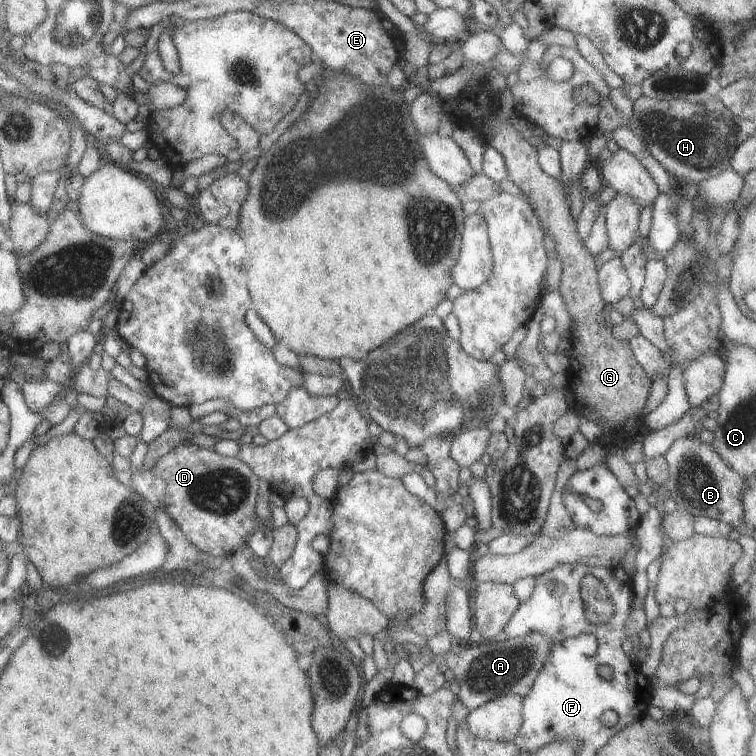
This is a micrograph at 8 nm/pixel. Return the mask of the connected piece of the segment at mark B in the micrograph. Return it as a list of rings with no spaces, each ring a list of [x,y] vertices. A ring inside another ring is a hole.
[[[697,433],[691,436],[685,434],[676,438],[662,455],[668,466],[668,477],[664,484],[665,489],[671,500],[675,502],[677,510],[688,512],[693,517],[717,519],[722,523],[728,524],[733,530],[743,522],[743,507],[741,506],[740,494],[745,484],[749,483],[750,480],[731,470],[720,459],[720,456],[713,452],[711,446],[699,440]]]

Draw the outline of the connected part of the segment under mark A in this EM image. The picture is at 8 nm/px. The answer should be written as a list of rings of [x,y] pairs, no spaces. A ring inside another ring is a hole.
[[[539,633],[507,639],[486,640],[479,644],[458,644],[457,648],[444,653],[446,670],[450,670],[458,682],[458,701],[468,710],[480,707],[492,698],[510,694],[522,698],[529,692],[539,669],[546,663],[550,653],[550,638]]]

